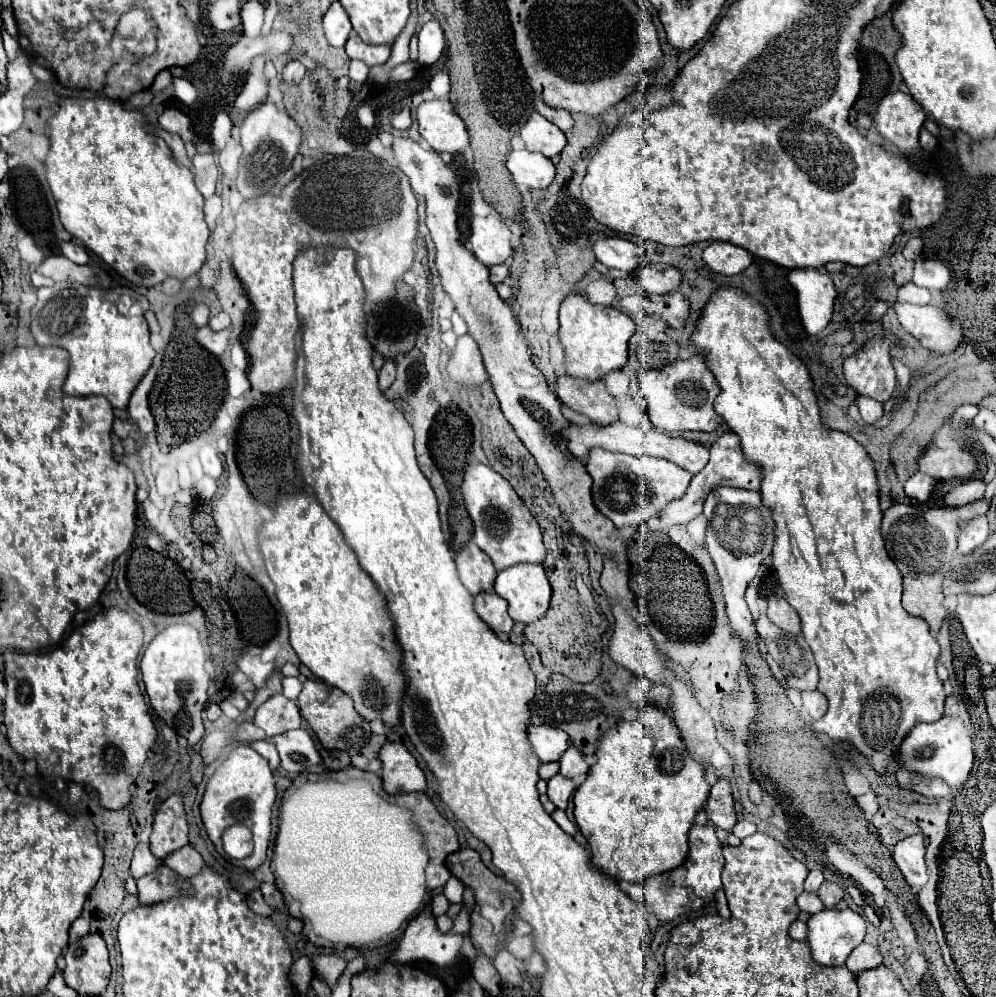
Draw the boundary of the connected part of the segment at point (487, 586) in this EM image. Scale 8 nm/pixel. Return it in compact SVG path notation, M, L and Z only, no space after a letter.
M469 541L461 551L455 555L457 571L461 577L461 583L469 589L469 593L477 595L481 591L491 591L493 581L497 577L497 571L487 557L473 541Z

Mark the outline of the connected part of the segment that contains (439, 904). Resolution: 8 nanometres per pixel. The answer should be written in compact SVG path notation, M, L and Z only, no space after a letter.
M433 895L433 899L431 899L431 907L433 907L433 915L439 917L439 915L447 913L447 909L449 909L449 901L447 901L445 895Z

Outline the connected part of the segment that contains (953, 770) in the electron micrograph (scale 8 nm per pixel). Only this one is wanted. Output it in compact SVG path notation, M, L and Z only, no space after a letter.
M943 717L937 723L919 723L907 735L897 757L899 765L907 771L917 771L925 777L941 777L949 787L959 787L967 781L973 767L973 737L959 717Z

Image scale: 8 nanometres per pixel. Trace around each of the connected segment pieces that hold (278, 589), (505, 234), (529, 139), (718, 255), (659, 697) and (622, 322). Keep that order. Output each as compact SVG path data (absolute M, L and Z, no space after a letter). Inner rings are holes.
M291 493L287 499L281 499L275 505L273 519L263 525L259 543L269 577L275 583L275 595L289 621L291 645L299 659L311 669L313 675L331 687L339 687L349 693L363 719L381 719L389 727L399 725L399 701L403 701L403 685L407 683L403 681L403 653L399 653L399 643L395 641L395 629L391 625L391 617L387 615L387 603L383 601L379 587L361 569L355 553L345 543L341 529L331 521L331 517L327 517L315 495Z
M495 215L473 217L469 245L475 257L487 267L505 263L513 255L511 231L505 221ZM487 223L491 223L491 227L487 227Z
M531 113L527 123L521 127L519 135L529 151L539 151L545 157L561 153L561 149L567 143L563 131L545 117L541 117L539 113Z
M715 241L703 249L703 261L715 273L735 275L735 273L741 273L745 267L751 265L751 255L733 243Z
M651 685L651 691L649 691L649 697L647 697L647 703L655 703L657 707L669 707L669 695L671 691L665 687L665 685Z
M571 293L563 299L559 311L559 341L565 349L565 373L581 379L601 379L609 371L621 369L627 363L627 341L635 333L635 323L617 307L591 303L581 293Z

